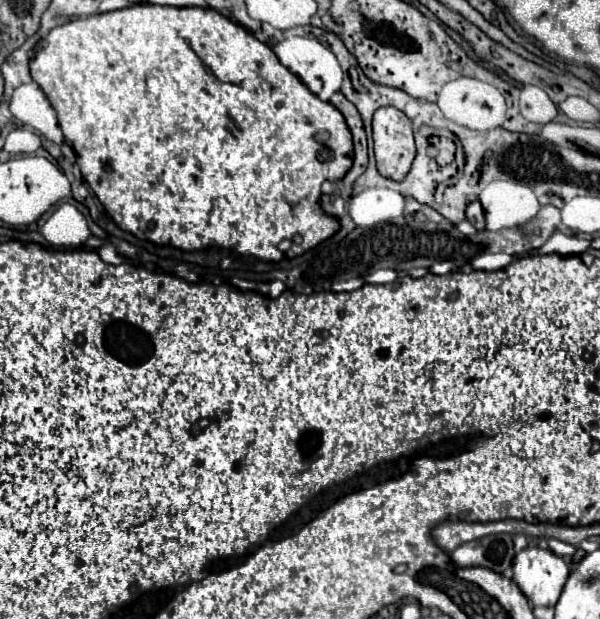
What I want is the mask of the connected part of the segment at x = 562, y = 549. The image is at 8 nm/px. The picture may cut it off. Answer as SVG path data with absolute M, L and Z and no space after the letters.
M550 539L550 549L556 553L556 555L560 555L560 557L572 557L574 553L576 553L576 549L572 547L572 545L568 545L568 543L564 543L564 541L558 541L558 539Z

